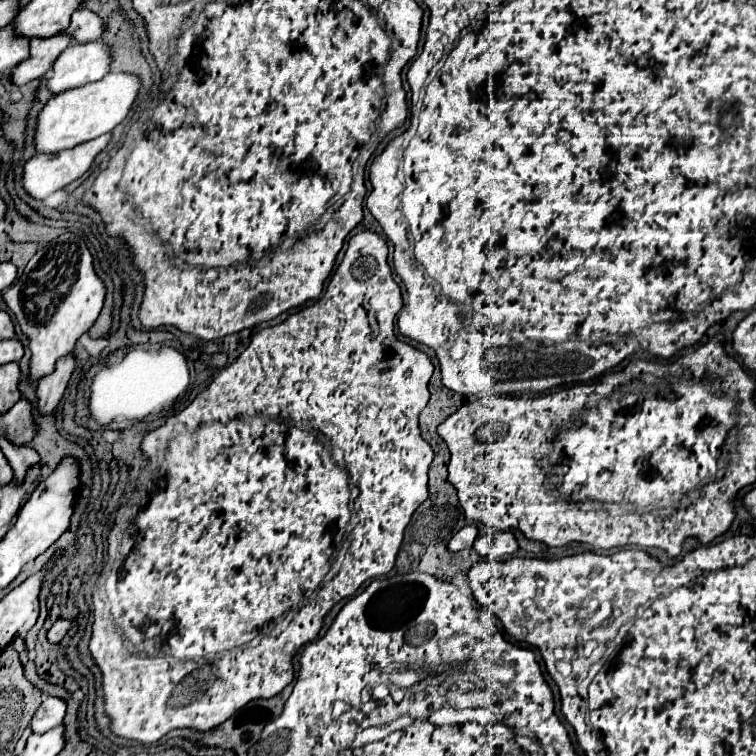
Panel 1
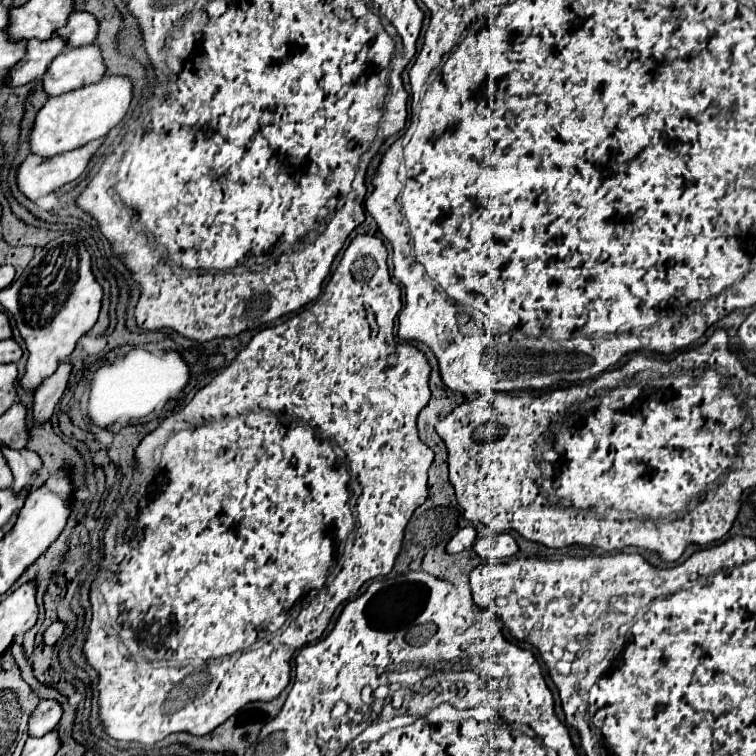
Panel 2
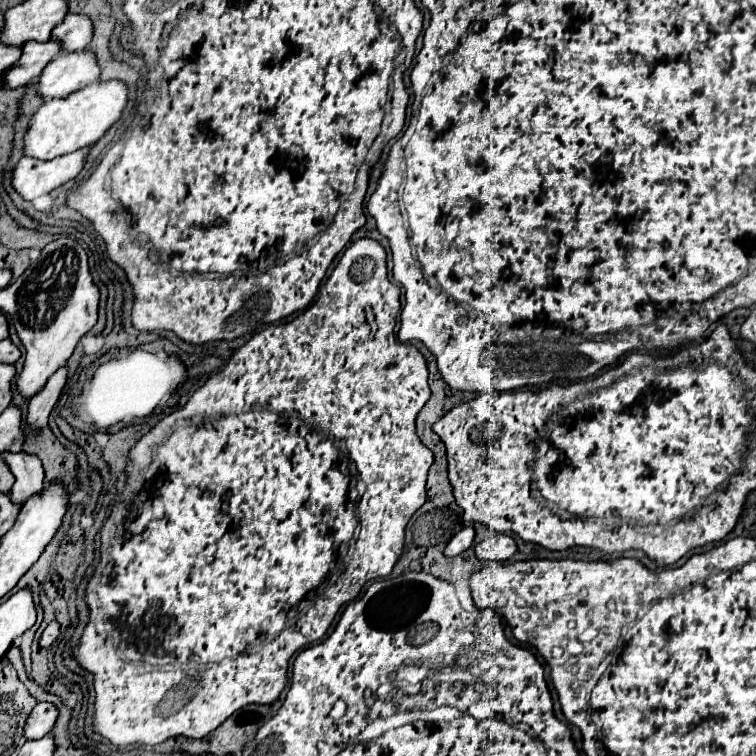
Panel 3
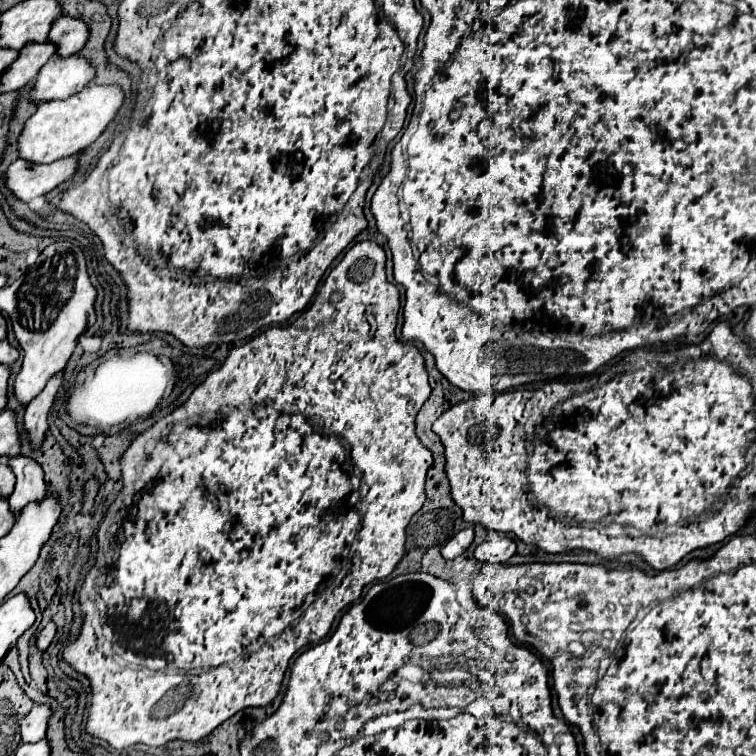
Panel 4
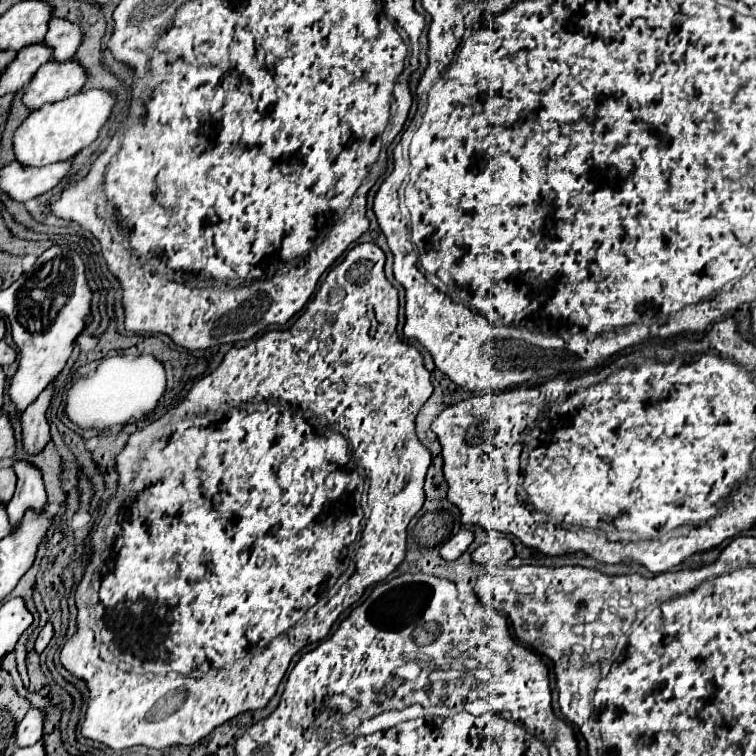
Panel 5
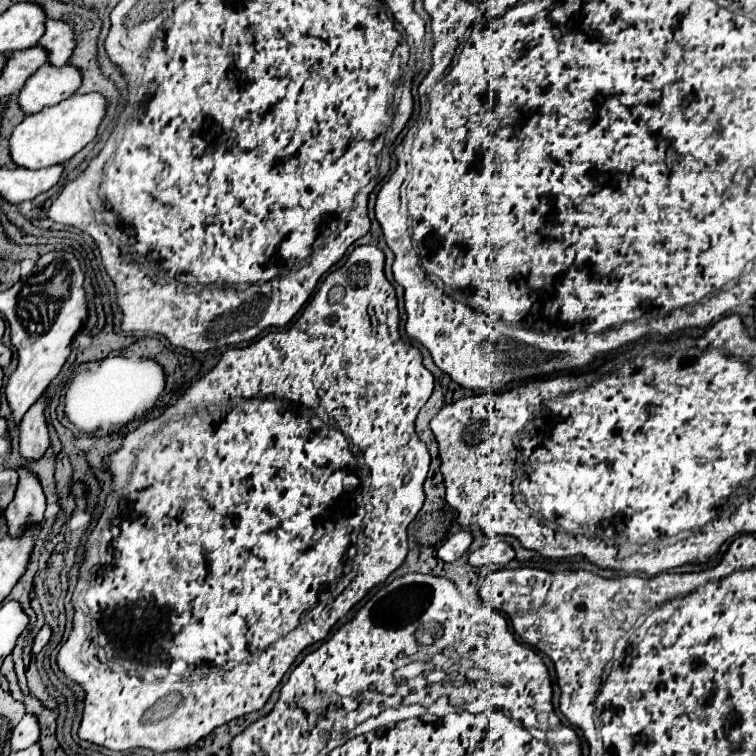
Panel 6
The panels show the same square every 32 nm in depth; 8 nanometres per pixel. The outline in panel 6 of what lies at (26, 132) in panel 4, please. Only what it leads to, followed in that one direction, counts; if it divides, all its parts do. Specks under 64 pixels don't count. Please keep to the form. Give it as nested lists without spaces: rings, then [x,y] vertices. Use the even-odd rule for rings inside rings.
[[[88,92],[88,94],[74,94],[56,106],[46,106],[44,110],[36,114],[28,114],[12,132],[10,138],[10,152],[12,160],[18,166],[24,168],[44,168],[52,164],[62,164],[70,160],[74,154],[78,154],[86,144],[90,144],[102,120],[106,118],[108,98],[100,92]]]

